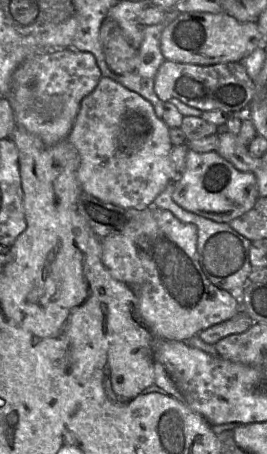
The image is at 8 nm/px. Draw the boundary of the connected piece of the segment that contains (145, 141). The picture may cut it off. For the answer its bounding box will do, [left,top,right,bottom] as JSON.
[68,77,172,209]

